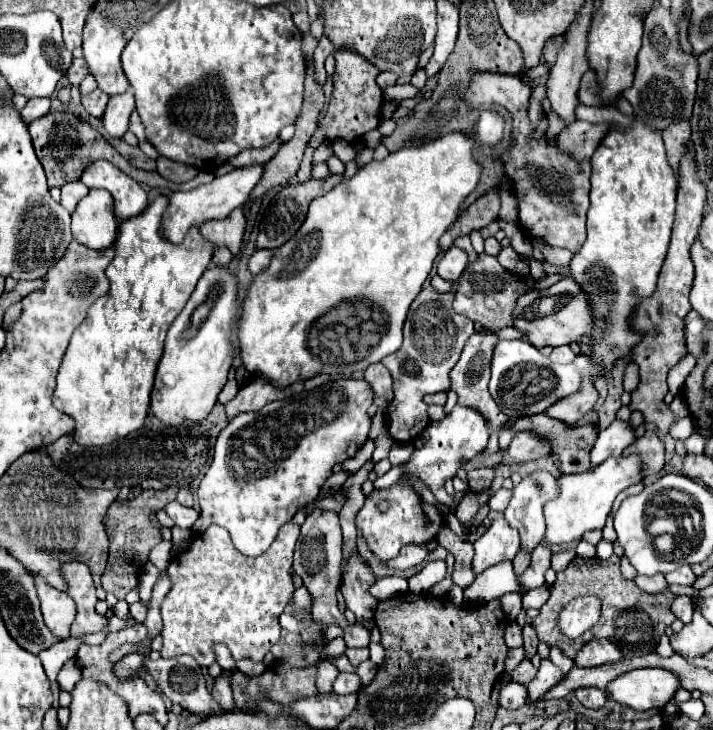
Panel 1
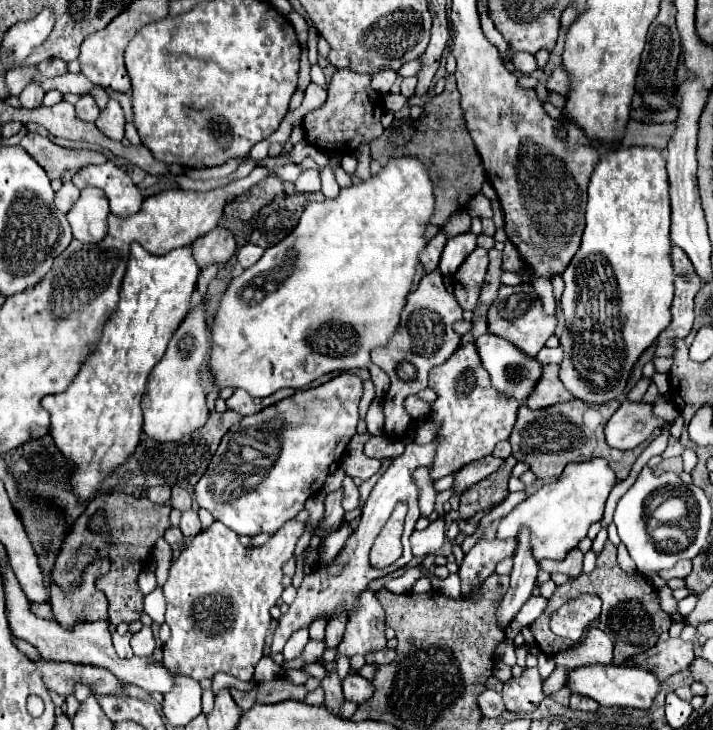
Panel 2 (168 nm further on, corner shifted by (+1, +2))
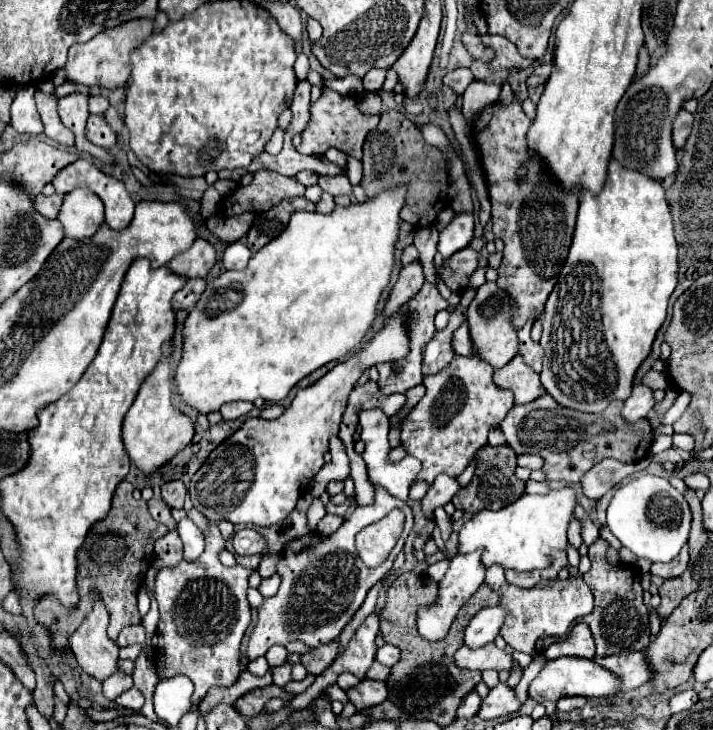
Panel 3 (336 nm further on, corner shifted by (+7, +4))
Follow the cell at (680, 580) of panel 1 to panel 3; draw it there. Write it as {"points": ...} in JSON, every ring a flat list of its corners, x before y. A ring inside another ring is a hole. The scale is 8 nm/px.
{"points":[[684,547,680,551,680,555,676,559,672,559,670,563,654,563,652,565,652,575,664,577,664,579,674,579,674,577,682,575,686,565,688,565,688,547]]}

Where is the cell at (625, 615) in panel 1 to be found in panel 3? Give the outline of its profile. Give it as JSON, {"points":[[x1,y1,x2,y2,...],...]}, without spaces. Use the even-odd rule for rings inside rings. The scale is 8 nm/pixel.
{"points":[[598,539,590,545,590,561,592,569,584,573,586,585,592,589,592,595,596,599,594,611,584,617,584,623,588,623,594,641,596,641,596,655,608,657,614,653,624,651,640,651,650,645,650,613,646,605,642,603,642,587,640,587,640,575,636,567,632,565,614,565,608,561,608,541]]}

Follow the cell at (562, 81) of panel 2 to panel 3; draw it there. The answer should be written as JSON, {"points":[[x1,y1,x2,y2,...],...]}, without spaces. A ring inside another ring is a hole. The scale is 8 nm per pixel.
{"points":[[544,63,544,65,538,65,534,69,534,73,528,77,528,85,530,87,536,87,536,85,544,85,550,77,550,71,552,71,552,65,550,63]]}

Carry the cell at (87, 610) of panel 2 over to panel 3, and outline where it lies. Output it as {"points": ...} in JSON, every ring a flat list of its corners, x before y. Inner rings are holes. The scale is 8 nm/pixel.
{"points":[[94,595,94,605,90,615,70,635,70,649,74,651,78,665,98,681,104,681,116,673,118,665,118,647,106,635,108,627,108,609,100,595]]}

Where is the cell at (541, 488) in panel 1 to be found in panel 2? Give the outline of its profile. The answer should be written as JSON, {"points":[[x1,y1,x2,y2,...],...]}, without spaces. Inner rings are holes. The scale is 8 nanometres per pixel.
{"points":[[528,529,520,535,520,547,514,555,514,569,510,573,510,589,506,591,506,597,502,597,502,605,498,605,498,627,506,629,516,613,522,609,522,605,528,601,528,597,534,591,534,581,538,575,538,563,532,559,530,543,528,543]]}

